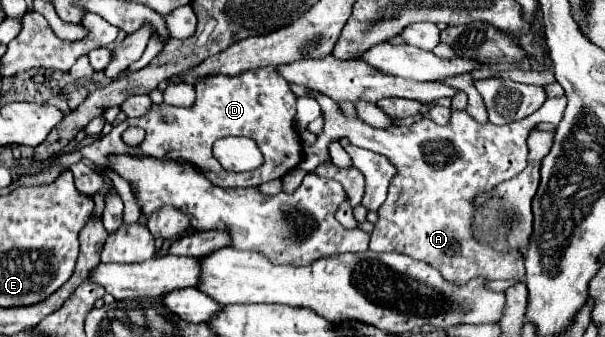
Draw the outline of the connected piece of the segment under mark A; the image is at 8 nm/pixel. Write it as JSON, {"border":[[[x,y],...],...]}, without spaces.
{"border":[[[308,89],[308,95],[318,101],[324,117],[324,129],[316,137],[316,143],[302,149],[300,167],[314,171],[326,161],[328,145],[346,137],[352,145],[376,151],[390,159],[398,169],[384,205],[378,209],[378,221],[370,235],[370,249],[376,253],[398,251],[412,259],[420,259],[438,269],[444,279],[466,283],[472,277],[484,275],[488,279],[524,279],[524,259],[518,251],[496,251],[474,239],[474,199],[480,193],[492,191],[502,181],[508,181],[522,173],[526,167],[528,145],[526,139],[534,129],[534,123],[554,121],[560,123],[566,109],[566,97],[548,99],[536,113],[522,121],[506,125],[480,125],[466,111],[452,111],[448,127],[436,125],[430,117],[416,121],[412,127],[376,129],[368,123],[346,117],[330,97]]]}

